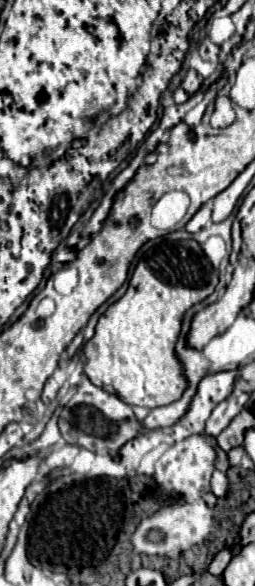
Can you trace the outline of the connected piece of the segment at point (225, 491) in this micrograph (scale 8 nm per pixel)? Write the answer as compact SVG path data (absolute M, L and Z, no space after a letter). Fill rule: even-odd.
M216 470L214 476L212 476L212 492L214 492L214 496L218 496L218 498L224 498L224 496L230 494L228 478L226 478L226 474L220 472L220 470Z

